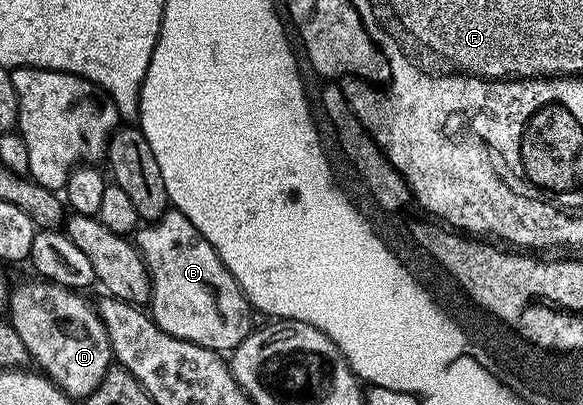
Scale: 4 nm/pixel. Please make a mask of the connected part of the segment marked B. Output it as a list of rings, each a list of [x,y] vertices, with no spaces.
[[[170,207],[158,222],[138,227],[135,243],[153,284],[151,315],[159,330],[212,352],[232,354],[253,331],[255,312],[211,242],[178,208]]]

